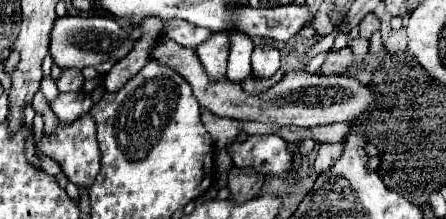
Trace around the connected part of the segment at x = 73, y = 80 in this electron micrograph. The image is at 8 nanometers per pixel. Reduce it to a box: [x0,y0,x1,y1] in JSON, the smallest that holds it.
[58,70,84,92]

